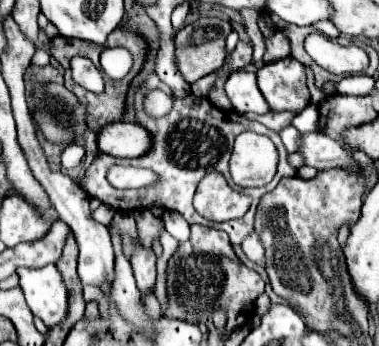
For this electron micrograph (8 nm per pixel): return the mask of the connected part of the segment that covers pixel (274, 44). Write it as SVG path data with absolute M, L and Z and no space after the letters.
M276 31L270 39L266 39L266 51L264 51L264 63L272 63L272 61L278 61L278 59L284 59L288 57L288 49L290 49L290 43L288 39Z

